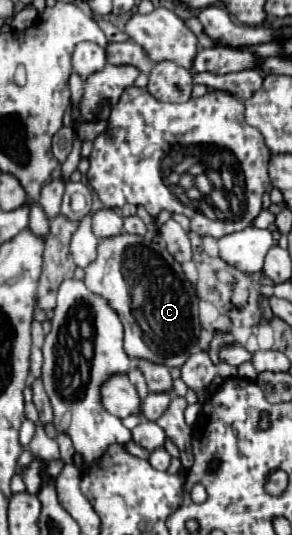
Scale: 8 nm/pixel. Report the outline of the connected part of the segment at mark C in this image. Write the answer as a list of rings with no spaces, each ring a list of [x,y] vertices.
[[[121,233],[119,237],[105,237],[97,245],[97,259],[85,267],[85,285],[105,297],[111,307],[119,313],[125,327],[125,351],[131,359],[149,359],[153,363],[173,363],[173,367],[181,367],[191,353],[199,349],[197,335],[201,331],[197,301],[199,297],[193,291],[191,281],[185,277],[181,265],[169,255],[163,243],[151,239],[151,235],[131,235]]]

